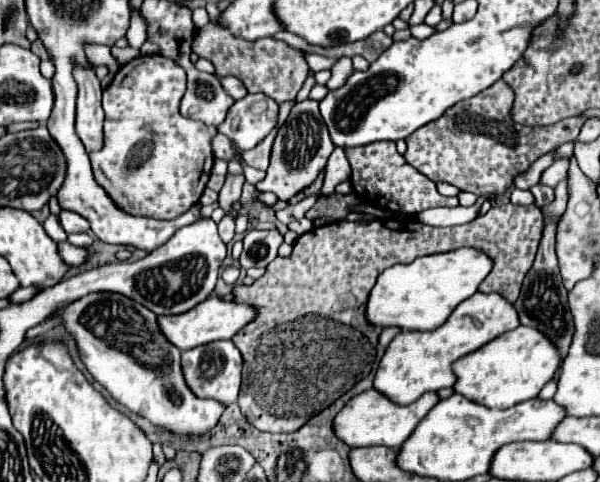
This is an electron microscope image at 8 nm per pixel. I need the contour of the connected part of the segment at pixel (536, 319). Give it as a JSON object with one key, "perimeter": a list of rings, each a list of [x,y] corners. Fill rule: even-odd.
{"perimeter":[[[557,220],[545,222],[545,234],[541,238],[537,258],[533,262],[533,268],[525,276],[521,296],[515,302],[515,310],[519,314],[521,324],[541,330],[545,336],[551,338],[553,344],[557,344],[557,350],[561,350],[561,360],[563,360],[571,346],[575,328],[573,328],[573,316],[567,306],[567,290],[563,288],[561,276],[559,276],[559,266],[557,266],[557,256],[555,256],[555,224],[557,224]]]}

